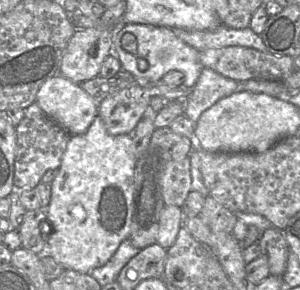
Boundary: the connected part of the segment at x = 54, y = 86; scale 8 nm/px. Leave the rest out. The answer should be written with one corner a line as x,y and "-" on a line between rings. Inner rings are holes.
59,73
40,86
36,102
71,135
85,133
99,110
99,104
80,84

